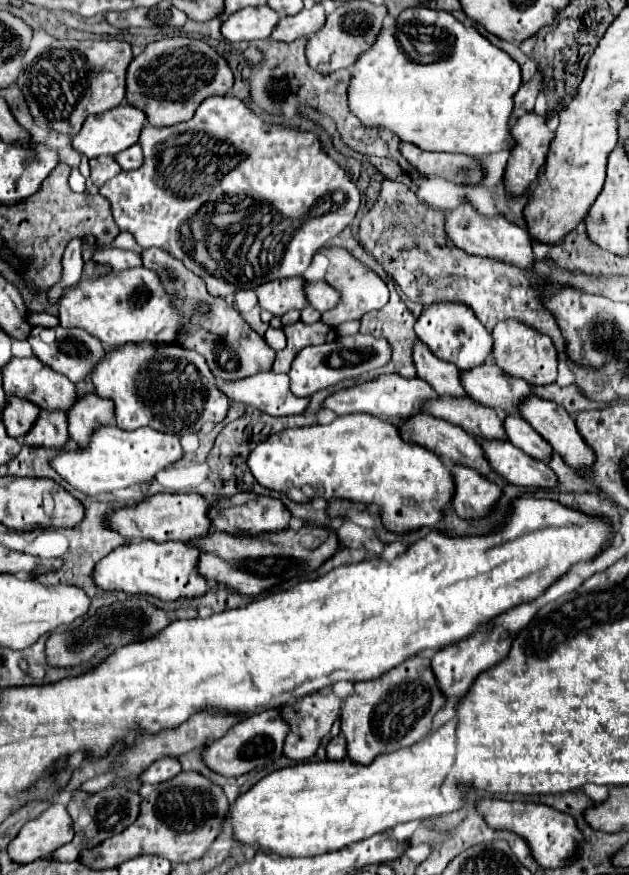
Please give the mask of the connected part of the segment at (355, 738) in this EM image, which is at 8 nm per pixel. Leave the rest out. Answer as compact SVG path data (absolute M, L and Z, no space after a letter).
M412 656L376 680L354 684L352 694L344 700L340 714L340 728L348 742L348 758L358 764L370 764L374 756L408 748L422 740L438 710L446 704L430 658Z

